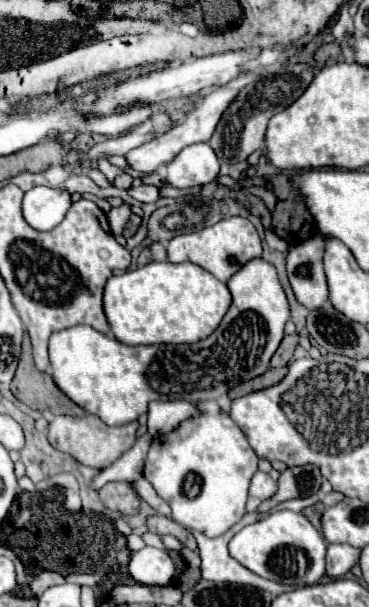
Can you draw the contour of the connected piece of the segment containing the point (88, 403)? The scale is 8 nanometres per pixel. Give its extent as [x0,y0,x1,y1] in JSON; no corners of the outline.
[49,258,289,426]

